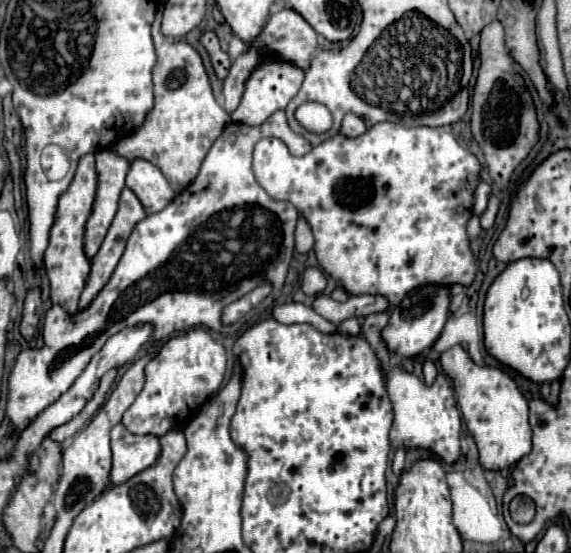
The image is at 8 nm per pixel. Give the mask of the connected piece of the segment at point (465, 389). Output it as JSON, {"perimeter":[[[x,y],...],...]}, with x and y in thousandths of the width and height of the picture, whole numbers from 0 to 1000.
{"perimeter":[[[807,626],[786,629],[769,651],[776,669],[793,684],[800,734],[814,756],[818,778],[835,799],[842,843],[849,850],[881,850],[902,843],[930,814],[923,727],[909,712],[902,691],[874,665],[835,662]]]}

